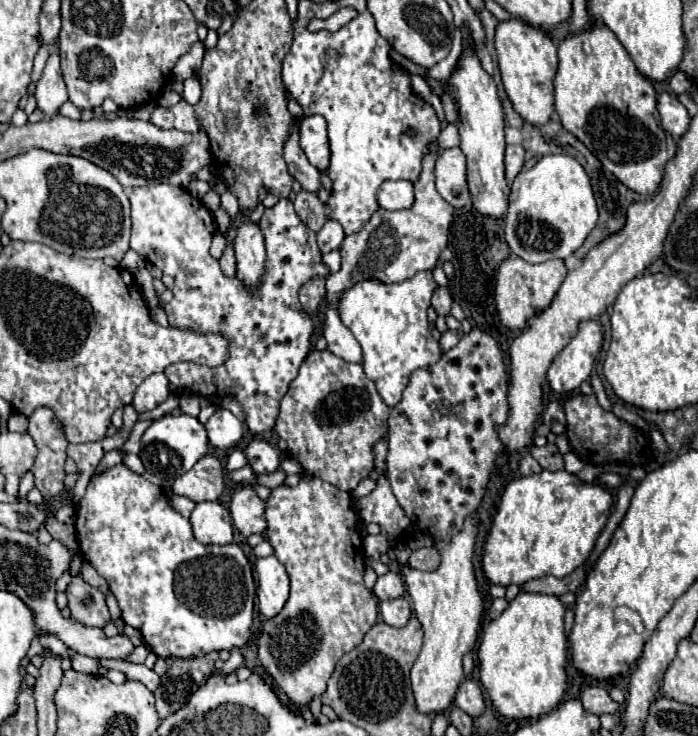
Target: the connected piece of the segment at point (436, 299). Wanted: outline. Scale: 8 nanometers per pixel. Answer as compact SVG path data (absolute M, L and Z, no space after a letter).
M436 286L434 294L432 294L432 306L438 314L450 314L450 306L452 306L452 296L448 292L446 286Z

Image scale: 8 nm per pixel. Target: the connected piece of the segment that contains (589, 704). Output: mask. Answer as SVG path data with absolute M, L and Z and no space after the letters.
M588 686L582 694L582 704L588 712L596 714L596 716L602 716L602 714L614 714L618 712L618 704L610 698L608 690L604 686Z

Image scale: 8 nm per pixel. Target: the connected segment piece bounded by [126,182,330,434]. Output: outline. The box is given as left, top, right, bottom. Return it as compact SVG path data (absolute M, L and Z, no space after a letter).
M160 182L152 186L136 186L126 188L126 196L132 204L132 250L136 250L140 256L150 260L154 266L158 266L164 274L172 274L176 284L172 288L174 298L164 306L168 320L174 328L192 330L198 334L220 334L228 338L230 342L230 356L228 362L224 362L218 368L200 366L196 362L176 362L164 370L164 374L170 380L170 392L174 396L188 394L218 394L218 396L234 396L246 410L246 424L254 434L264 434L274 428L280 400L288 392L290 382L296 378L300 364L310 352L310 340L314 334L314 322L312 318L302 310L298 304L298 290L304 282L322 276L326 278L330 270L322 262L322 252L316 244L316 234L308 230L300 222L300 218L294 212L294 206L288 198L278 200L276 206L264 212L260 218L259 226L262 230L266 252L266 274L262 278L262 286L252 294L248 292L238 278L228 278L220 272L218 260L214 260L208 250L216 231L216 225L212 213L202 206L200 200L192 198L188 190L180 186L172 186Z

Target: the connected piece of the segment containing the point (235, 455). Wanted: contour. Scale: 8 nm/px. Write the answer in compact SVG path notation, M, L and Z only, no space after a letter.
M234 450L234 452L230 454L228 462L226 462L226 470L228 470L228 472L232 472L232 470L238 470L238 468L242 468L242 466L246 466L246 464L248 464L248 462L246 462L244 452Z

